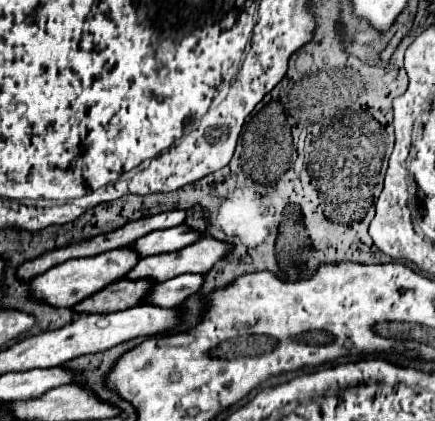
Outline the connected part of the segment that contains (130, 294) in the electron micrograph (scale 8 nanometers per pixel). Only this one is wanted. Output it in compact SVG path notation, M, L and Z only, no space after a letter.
M119 279L111 283L109 287L103 287L101 291L89 295L81 303L73 305L77 313L113 313L113 311L123 311L127 307L135 307L141 303L141 297L147 293L147 289L153 283L139 281L131 283L127 279Z

